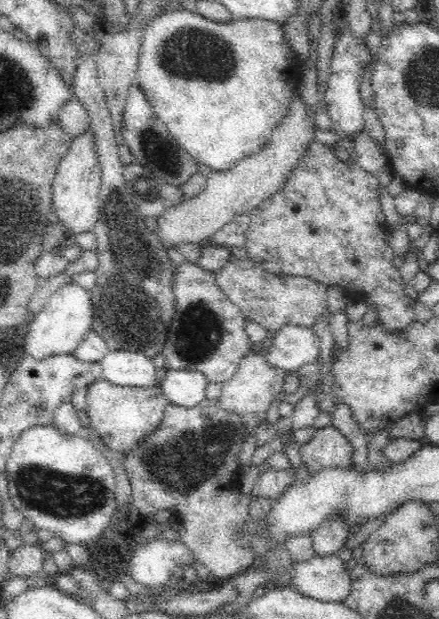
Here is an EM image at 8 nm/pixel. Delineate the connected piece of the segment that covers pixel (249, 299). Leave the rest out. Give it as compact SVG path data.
M243 253L227 268L217 272L216 276L217 285L221 286L227 299L233 302L235 307L239 307L247 319L260 324L269 338L285 326L312 328L326 314L328 288L325 285L299 276L274 276Z

